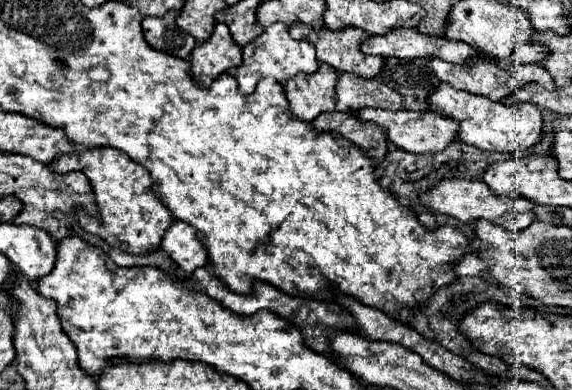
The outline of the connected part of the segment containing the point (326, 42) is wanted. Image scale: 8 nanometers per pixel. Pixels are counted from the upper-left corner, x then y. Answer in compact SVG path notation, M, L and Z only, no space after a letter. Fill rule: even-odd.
M295 22L295 24L289 26L289 34L295 40L307 40L307 42L311 42L317 48L317 60L323 62L323 64L333 66L339 72L351 72L351 74L357 74L357 76L363 76L363 78L373 78L373 76L379 74L379 70L381 70L381 66L385 62L379 56L367 56L367 54L363 54L359 50L361 40L369 38L369 34L365 34L363 30L357 30L357 28L343 28L343 30L321 28L321 30L313 30L311 26Z

